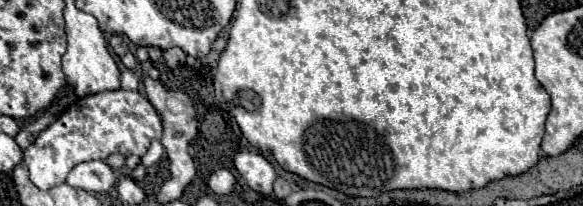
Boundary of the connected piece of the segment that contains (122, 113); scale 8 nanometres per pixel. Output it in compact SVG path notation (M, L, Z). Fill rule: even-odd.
M100 92L78 98L68 106L64 114L24 150L24 164L28 166L30 180L40 190L48 190L62 184L68 172L80 162L106 160L114 152L124 156L144 156L154 138L162 138L162 122L152 104L140 92Z

